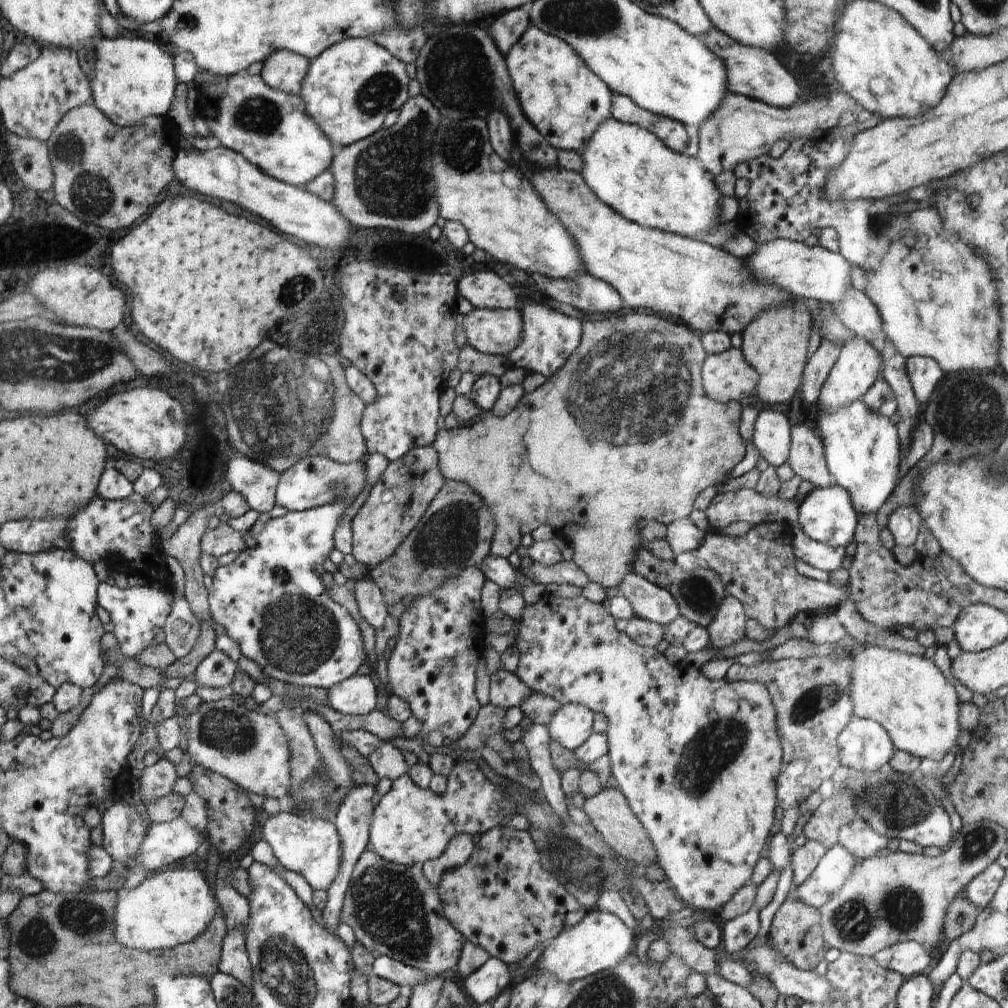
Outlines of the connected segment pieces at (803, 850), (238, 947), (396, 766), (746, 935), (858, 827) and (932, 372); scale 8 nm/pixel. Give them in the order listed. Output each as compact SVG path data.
M808 839L803 846L793 849L791 864L794 889L799 889L803 882L810 878L812 871L826 851L827 848L814 839Z
M240 927L229 928L225 947L221 950L220 973L233 976L244 986L252 987L252 966L246 951L245 932Z
M382 741L367 760L380 779L398 780L409 771L402 751L394 747L391 742Z
M752 907L747 913L726 921L721 931L721 948L730 954L742 950L754 940L758 934L759 912Z
M854 819L839 830L838 844L849 850L856 860L860 861L884 851L887 840L886 837L880 836L866 820Z
M925 356L908 357L905 365L914 394L923 407L946 373L934 359Z

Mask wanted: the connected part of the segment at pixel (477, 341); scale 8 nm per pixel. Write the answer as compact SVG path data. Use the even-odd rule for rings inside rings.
M472 309L465 315L462 330L467 336L467 344L486 354L508 356L521 342L524 336L524 319L521 311L513 309Z

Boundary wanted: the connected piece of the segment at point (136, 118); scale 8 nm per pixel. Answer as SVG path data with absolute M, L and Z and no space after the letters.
M118 36L102 41L95 50L96 62L88 76L92 84L92 104L96 105L118 128L141 124L146 118L167 115L179 83L176 60L162 50L156 39Z

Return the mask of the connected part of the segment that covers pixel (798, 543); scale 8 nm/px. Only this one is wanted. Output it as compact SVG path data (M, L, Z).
M793 529L791 545L797 560L826 571L838 570L844 562L845 550L842 547L831 547L810 538L802 529Z

